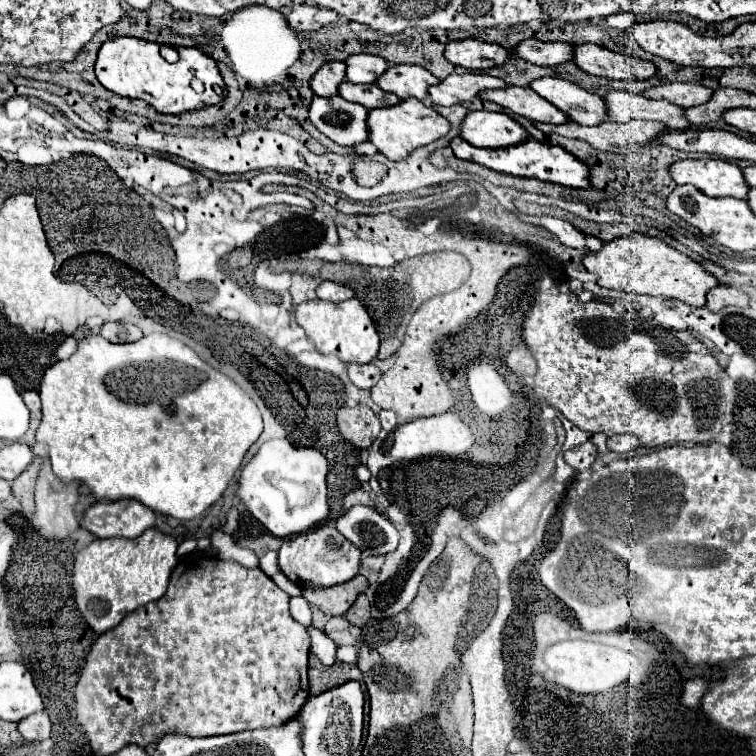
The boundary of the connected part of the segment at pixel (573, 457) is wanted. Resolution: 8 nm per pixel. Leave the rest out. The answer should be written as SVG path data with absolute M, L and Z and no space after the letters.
M587 441L587 443L581 443L581 445L565 451L563 457L565 457L565 461L567 461L573 469L583 471L583 469L589 469L591 463L595 461L595 457L597 457L597 447Z

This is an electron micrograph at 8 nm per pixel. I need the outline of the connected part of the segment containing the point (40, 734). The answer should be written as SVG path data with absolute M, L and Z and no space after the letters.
M45 711L33 713L29 717L25 717L23 721L19 721L19 733L31 743L37 739L45 739L51 733L51 721L49 715Z

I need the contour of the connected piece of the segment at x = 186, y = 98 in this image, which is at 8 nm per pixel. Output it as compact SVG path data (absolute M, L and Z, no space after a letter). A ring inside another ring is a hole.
M117 37L101 45L95 73L99 83L115 95L127 99L141 99L159 113L167 115L179 115L221 103L221 99L225 99L225 81L219 73L217 61L195 47L177 47L177 51L179 61L167 63L159 53L159 43L135 37ZM193 79L201 79L203 91L195 91L191 87Z

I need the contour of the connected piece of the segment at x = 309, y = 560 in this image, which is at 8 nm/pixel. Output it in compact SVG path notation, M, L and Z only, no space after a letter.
M323 523L313 527L311 531L299 533L287 539L279 549L279 567L281 571L301 589L323 589L347 583L359 573L361 567L361 551L353 547L335 527L333 523Z

